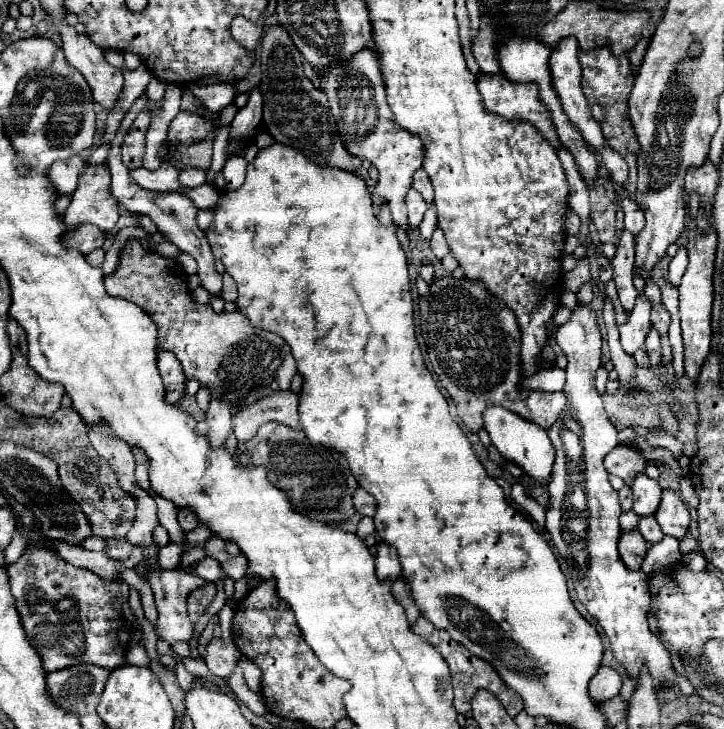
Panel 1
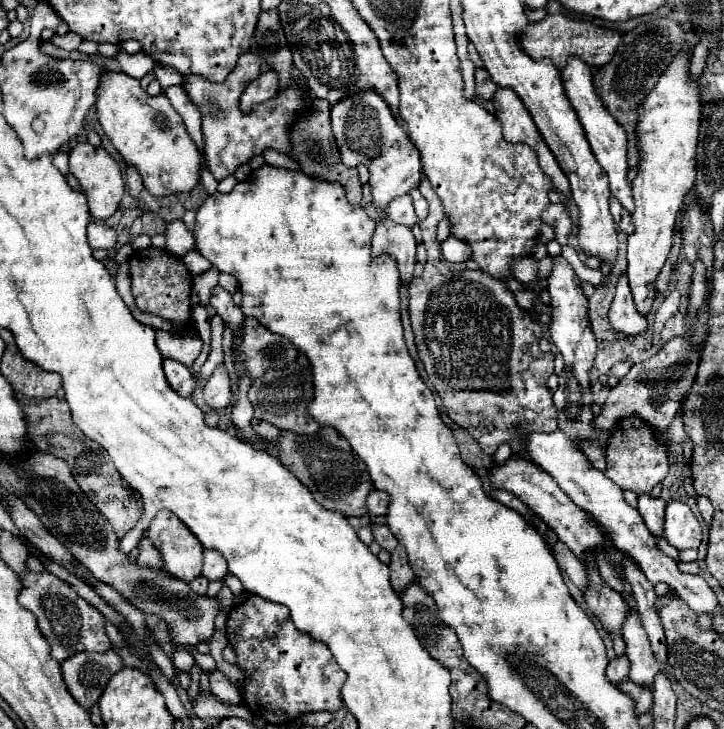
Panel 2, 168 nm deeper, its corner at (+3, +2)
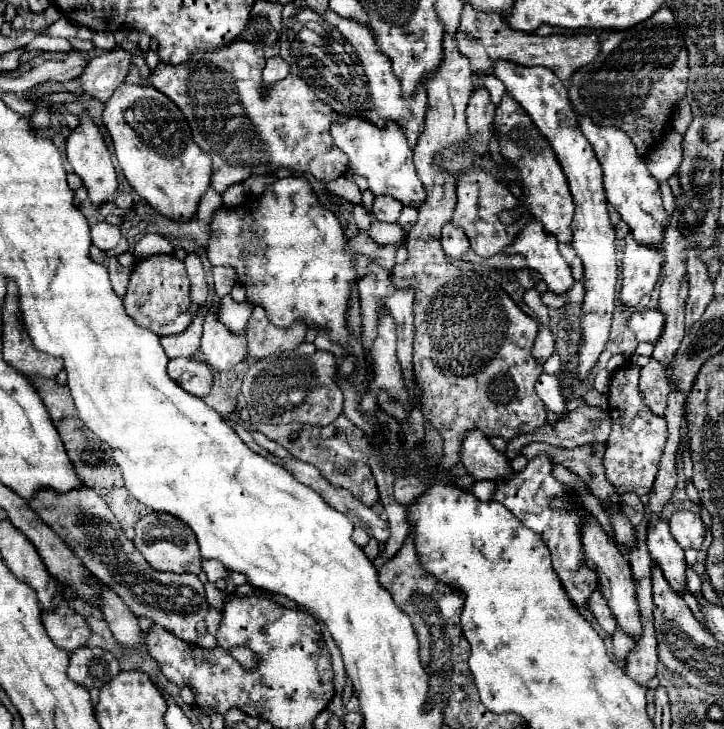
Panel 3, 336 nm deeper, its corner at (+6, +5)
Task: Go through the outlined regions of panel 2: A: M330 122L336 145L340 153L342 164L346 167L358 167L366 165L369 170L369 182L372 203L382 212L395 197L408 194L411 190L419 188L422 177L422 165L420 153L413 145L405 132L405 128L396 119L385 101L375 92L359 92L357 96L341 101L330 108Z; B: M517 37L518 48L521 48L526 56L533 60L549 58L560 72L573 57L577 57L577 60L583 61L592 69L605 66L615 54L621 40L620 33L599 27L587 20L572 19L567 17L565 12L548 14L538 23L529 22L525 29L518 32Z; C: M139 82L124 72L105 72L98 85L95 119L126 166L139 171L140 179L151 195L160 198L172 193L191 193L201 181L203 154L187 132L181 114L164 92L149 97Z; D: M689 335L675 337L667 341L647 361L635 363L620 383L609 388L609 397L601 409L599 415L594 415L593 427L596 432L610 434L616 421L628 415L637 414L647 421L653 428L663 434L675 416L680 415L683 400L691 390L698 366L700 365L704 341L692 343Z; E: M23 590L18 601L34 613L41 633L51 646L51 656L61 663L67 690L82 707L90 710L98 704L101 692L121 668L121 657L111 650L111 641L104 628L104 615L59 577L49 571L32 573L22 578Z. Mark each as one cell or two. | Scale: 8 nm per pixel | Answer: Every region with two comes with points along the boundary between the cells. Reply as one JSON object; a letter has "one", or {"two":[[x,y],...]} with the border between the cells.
{"A":"one","B":"one","C":"one","D":"one","E":{"two":[[110,649],[103,652],[77,652],[60,662]]}}

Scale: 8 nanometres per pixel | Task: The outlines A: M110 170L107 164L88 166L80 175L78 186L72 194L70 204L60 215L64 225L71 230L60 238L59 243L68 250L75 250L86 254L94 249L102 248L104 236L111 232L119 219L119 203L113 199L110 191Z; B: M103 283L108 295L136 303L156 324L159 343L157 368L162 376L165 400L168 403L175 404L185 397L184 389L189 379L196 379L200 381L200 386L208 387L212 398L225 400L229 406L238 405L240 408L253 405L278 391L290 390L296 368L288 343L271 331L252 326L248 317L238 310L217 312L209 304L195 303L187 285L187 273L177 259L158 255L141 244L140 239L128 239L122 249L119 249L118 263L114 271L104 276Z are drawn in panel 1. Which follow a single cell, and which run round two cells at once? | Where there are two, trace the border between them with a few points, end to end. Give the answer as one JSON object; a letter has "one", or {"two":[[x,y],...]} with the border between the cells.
{"A":{"two":[[71,229],[84,223],[89,223],[97,226],[105,233]]},"B":{"two":[[159,349],[169,350],[175,355],[183,370],[183,375],[187,379]]}}

